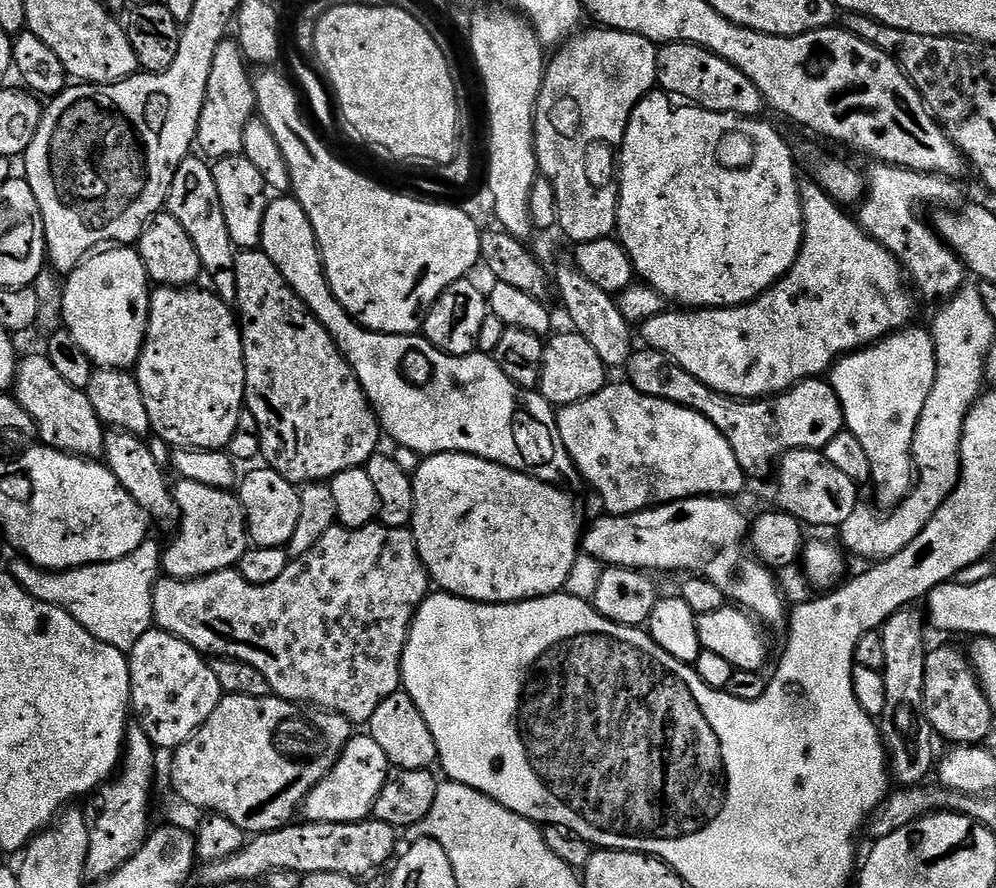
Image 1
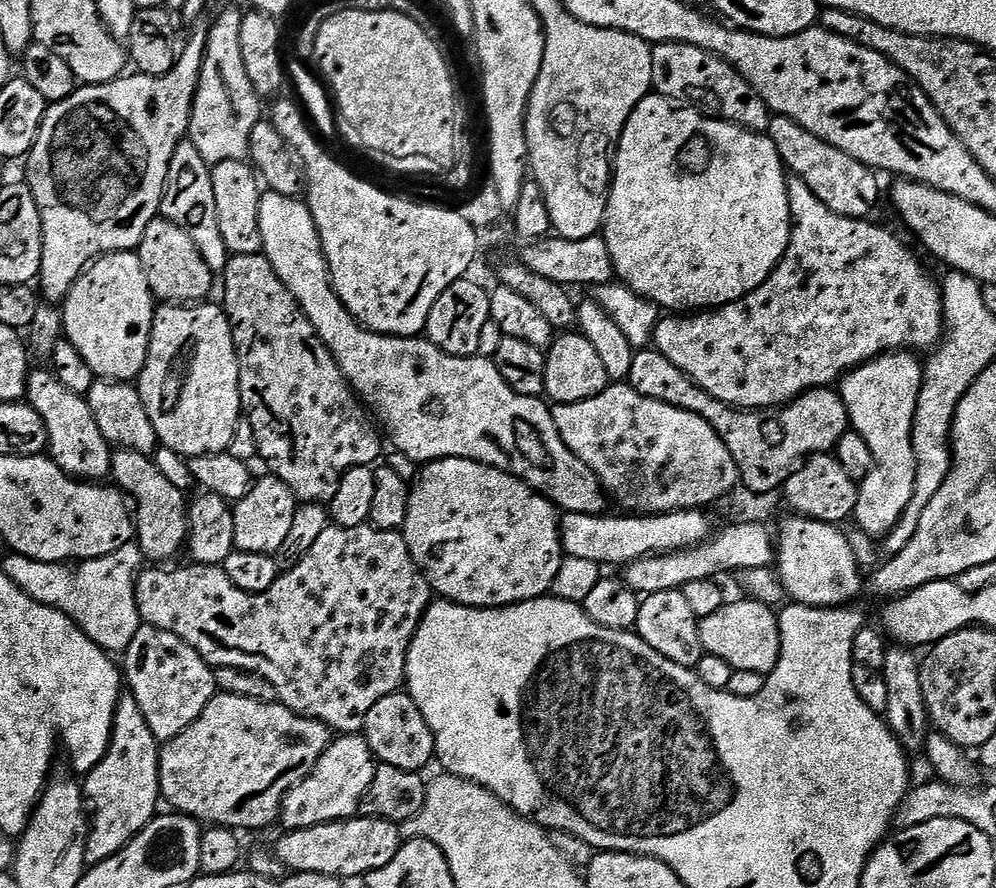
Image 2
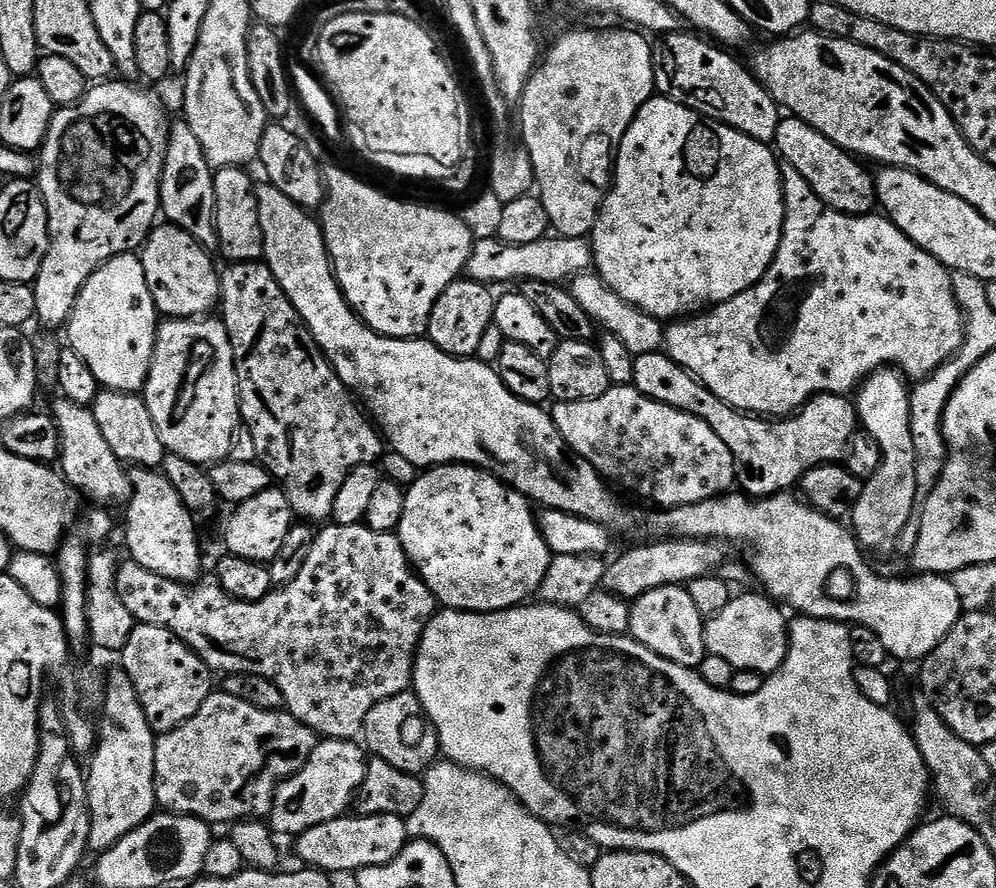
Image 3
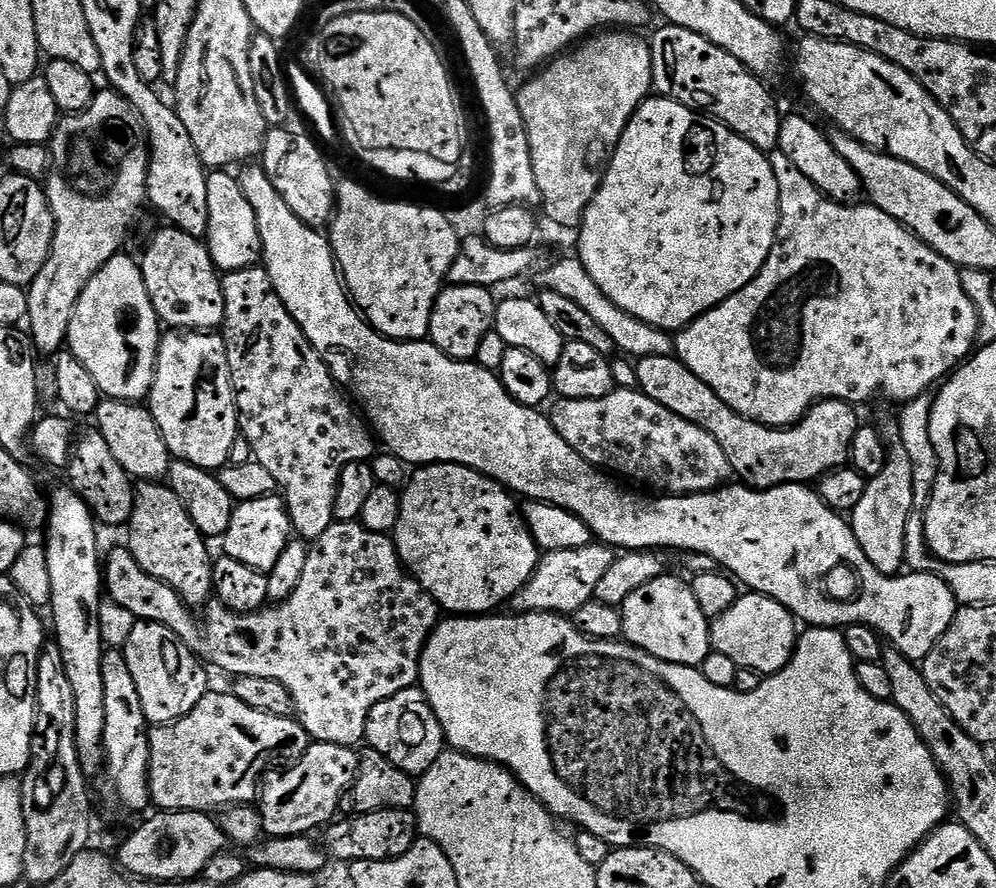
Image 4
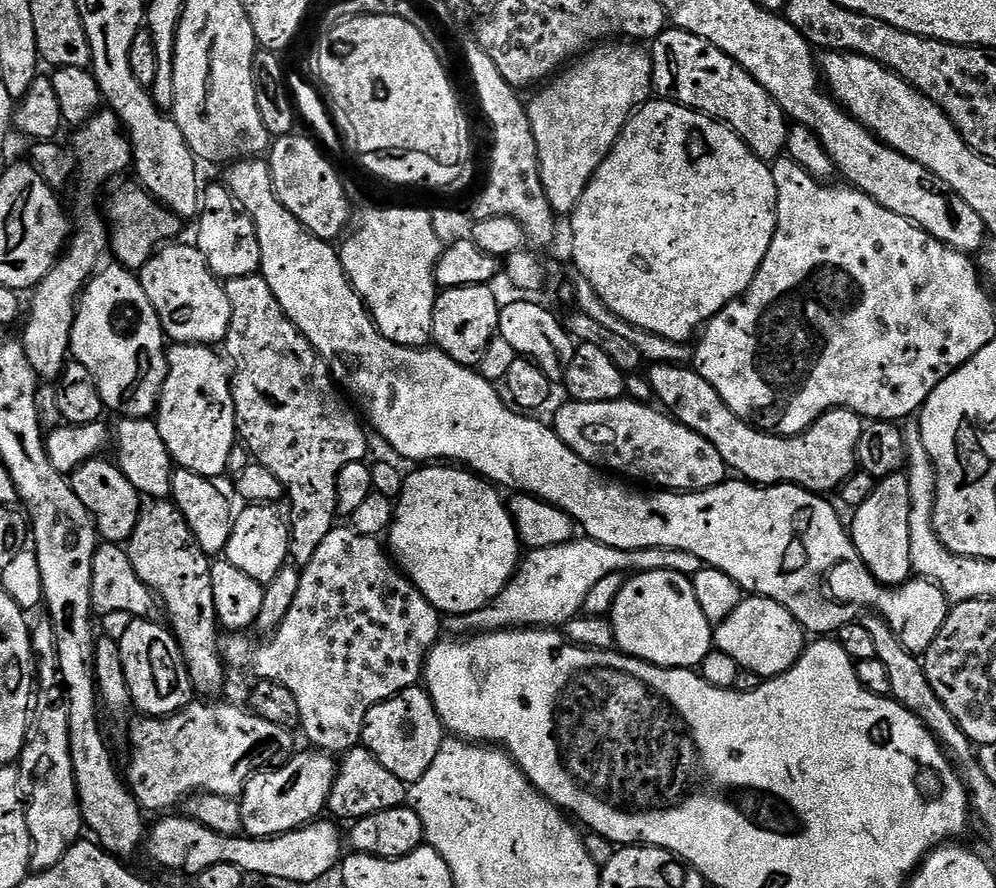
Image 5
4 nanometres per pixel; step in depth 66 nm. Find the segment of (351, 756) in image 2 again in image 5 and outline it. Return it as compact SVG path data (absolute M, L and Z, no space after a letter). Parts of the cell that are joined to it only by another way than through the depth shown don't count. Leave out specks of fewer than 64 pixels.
M297 751L290 762L258 771L248 779L243 796L239 797L243 831L247 835L253 838L280 836L325 815L338 764L327 752L307 751Z

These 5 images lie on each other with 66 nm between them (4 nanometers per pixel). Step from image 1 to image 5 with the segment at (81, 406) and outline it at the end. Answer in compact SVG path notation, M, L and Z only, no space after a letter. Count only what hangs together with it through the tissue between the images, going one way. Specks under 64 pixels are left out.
M108 458L88 460L75 468L70 473L70 483L74 494L82 498L82 506L90 510L99 539L109 544L123 545L134 534L134 526L138 526L142 497L138 490L134 490L134 486L130 486L130 478L122 474L120 465L111 459L104 459Z

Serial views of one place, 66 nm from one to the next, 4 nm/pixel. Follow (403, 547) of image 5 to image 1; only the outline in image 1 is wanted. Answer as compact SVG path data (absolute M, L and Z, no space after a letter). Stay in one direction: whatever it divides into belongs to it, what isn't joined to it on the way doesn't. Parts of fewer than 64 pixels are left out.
M437 452L434 456L421 459L418 470L412 476L412 485L414 486L414 514L410 531L418 546L420 561L424 563L431 583L439 591L449 592L452 596L461 596L479 604L516 604L520 600L553 596L563 589L566 578L570 578L570 570L577 556L582 552L582 524L580 528L580 516L576 513L576 504L568 493L571 491L554 484L547 484L533 476L522 474L518 470L510 470L486 458L478 458L461 452Z

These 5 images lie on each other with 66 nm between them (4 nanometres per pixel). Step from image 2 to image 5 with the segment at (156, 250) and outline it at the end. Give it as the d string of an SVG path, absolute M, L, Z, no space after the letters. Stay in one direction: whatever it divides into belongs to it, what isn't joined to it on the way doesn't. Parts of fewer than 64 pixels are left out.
M165 243L155 251L149 260L139 269L138 275L142 290L146 290L146 298L150 298L150 306L164 327L165 337L177 344L207 344L209 346L223 345L226 334L230 330L230 298L226 298L226 290L220 277L215 276L202 254L196 249L195 243L178 244Z

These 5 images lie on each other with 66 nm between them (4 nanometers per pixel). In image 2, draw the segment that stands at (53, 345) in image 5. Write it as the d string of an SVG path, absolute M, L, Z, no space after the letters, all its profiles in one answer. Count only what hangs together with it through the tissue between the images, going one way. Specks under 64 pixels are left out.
M202 26L187 40L188 37L179 49L176 64L172 67L170 74L165 76L125 74L119 80L111 80L105 84L85 84L77 87L76 91L70 94L70 98L66 98L57 104L49 104L48 111L44 113L44 121L38 130L38 138L26 157L26 163L28 163L26 183L28 189L34 194L34 202L38 206L38 214L42 218L42 262L40 263L38 290L47 303L57 306L63 305L65 298L74 286L74 282L78 282L78 278L84 275L88 265L93 264L100 257L108 256L111 252L131 252L139 249L142 234L146 234L146 226L150 226L150 222L160 216L160 203L164 197L164 187L168 181L170 158L174 158L174 150L178 150L181 140L185 139L188 134L188 123L192 113L194 94L196 93L202 62L206 54L208 28Z

